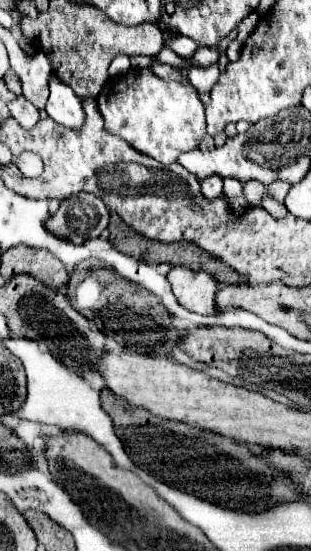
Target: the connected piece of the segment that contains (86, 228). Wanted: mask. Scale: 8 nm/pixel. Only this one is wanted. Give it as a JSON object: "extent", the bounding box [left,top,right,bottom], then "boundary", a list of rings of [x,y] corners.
{"extent":[59,192,109,244],"boundary":[[[83,192],[83,194],[71,196],[71,198],[63,200],[59,208],[61,208],[61,212],[65,212],[65,220],[59,220],[59,222],[63,222],[65,230],[59,232],[61,234],[59,238],[69,240],[73,244],[83,244],[89,238],[97,238],[103,232],[103,224],[109,222],[109,210],[107,210],[107,206],[103,204],[101,198],[95,198],[93,194],[85,194]]]}

